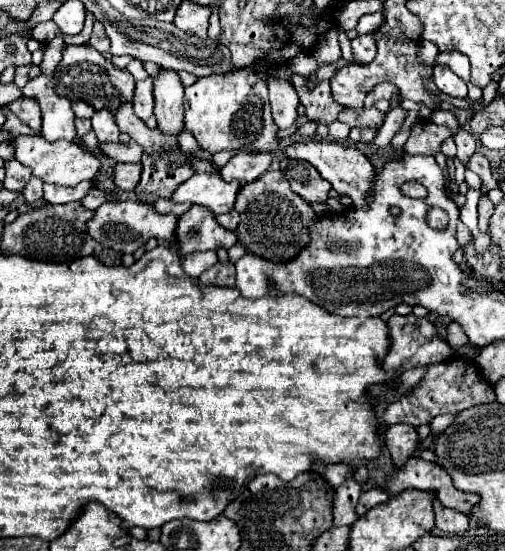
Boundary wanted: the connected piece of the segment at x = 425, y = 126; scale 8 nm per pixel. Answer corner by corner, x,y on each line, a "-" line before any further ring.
417,120
411,126
411,136
403,146
405,154
437,154
441,142
449,138
451,132
445,126
437,126
431,120

